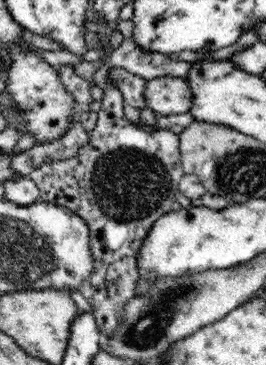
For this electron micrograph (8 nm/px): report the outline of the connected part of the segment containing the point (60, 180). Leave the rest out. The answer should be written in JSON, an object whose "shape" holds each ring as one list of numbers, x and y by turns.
{"shape":[[99,33,97,48,103,53,99,60,103,64,101,75,105,74,106,81,102,86,103,95,97,112,96,127,89,132,89,142,80,148,77,156,66,161,45,163,33,170,29,178,39,188,39,201,69,208,69,211,77,213,89,225,95,270,81,285,80,292,95,307,93,316,103,334,111,334,111,330,122,320,125,302,133,296,133,290,140,277,138,257,145,244,145,238,149,236,149,229,161,216,172,212,173,203,176,202,175,194,179,191,178,185,184,176,179,135,165,129,136,125,125,117,123,108,126,104,122,92,110,74,115,67,108,64,113,50,109,40,107,35]]}

